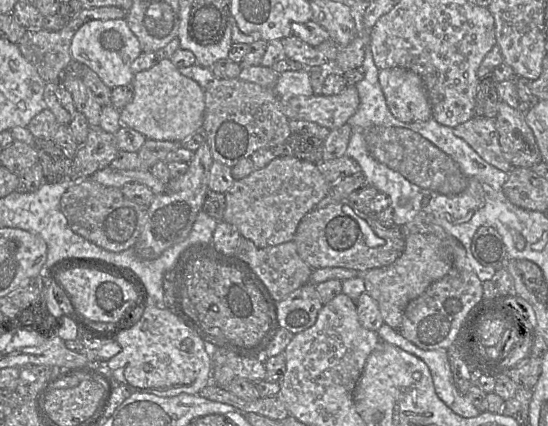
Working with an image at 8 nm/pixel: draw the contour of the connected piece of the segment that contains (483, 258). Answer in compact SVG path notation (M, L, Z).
M490 226L477 229L471 243L476 260L484 266L503 267L507 261L507 250L500 234Z

